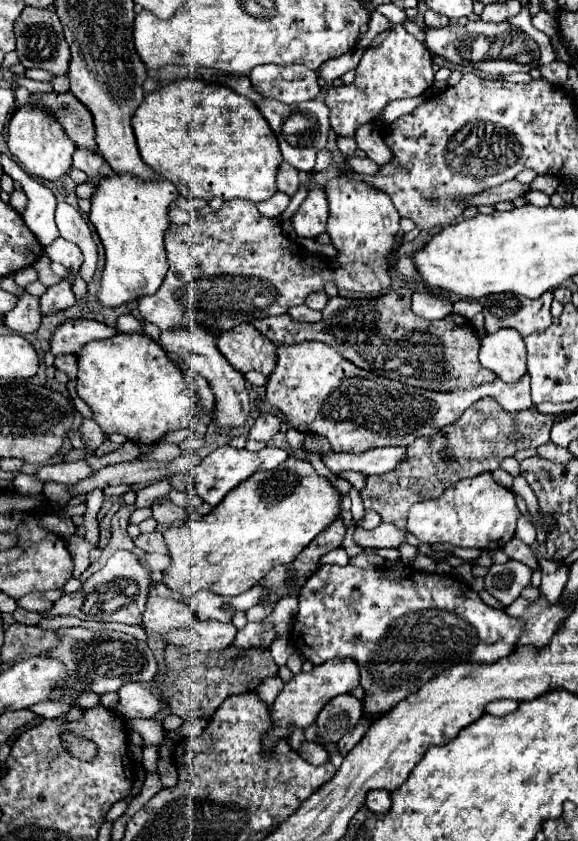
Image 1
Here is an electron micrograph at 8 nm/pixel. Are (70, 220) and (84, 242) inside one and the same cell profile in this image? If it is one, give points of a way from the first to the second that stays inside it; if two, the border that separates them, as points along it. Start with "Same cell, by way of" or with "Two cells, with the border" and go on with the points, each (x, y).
Same cell, by way of (74, 235)

